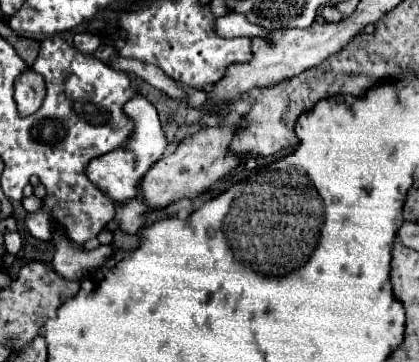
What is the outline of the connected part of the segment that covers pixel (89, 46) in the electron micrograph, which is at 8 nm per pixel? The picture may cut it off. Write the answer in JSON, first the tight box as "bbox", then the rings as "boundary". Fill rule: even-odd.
{"bbox":[72,33,100,53],"boundary":[[[78,33],[74,35],[72,43],[80,53],[94,53],[100,47],[100,37],[92,33]]]}

